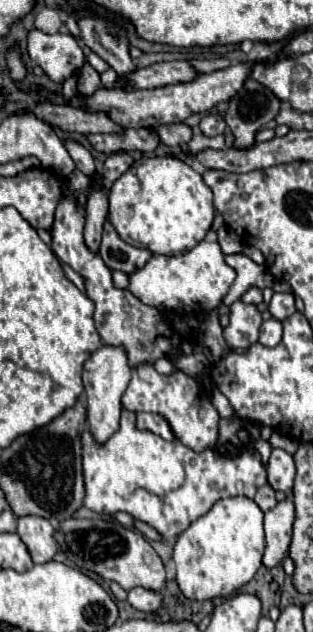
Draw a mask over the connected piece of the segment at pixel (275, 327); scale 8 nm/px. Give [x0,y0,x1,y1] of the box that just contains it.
[258,318,282,346]

